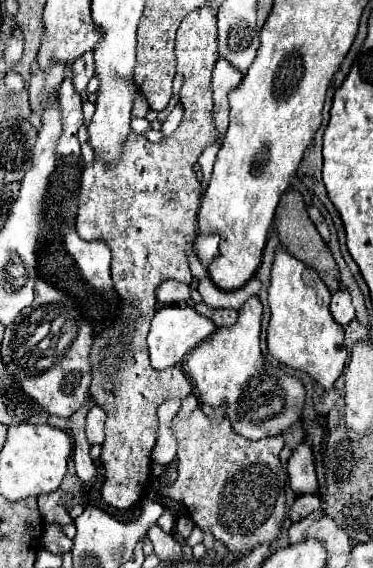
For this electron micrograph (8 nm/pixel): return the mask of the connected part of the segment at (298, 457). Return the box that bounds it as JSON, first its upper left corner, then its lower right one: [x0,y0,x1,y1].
[288,442,318,496]

